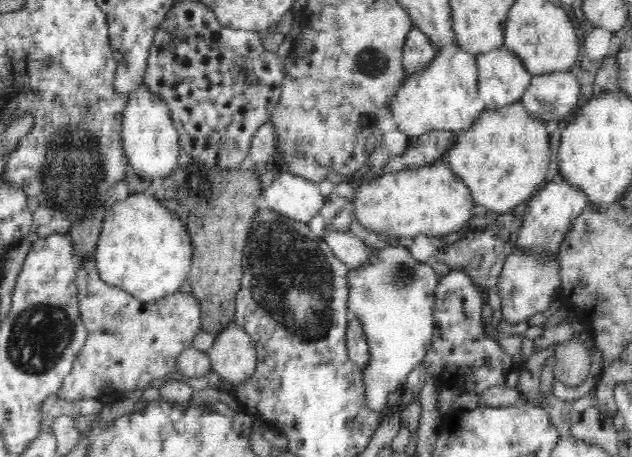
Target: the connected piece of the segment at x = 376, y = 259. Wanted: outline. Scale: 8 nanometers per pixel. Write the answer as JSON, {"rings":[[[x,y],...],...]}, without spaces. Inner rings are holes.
{"rings":[[[392,243],[388,247],[370,247],[370,260],[358,269],[349,270],[349,316],[356,316],[362,323],[368,347],[370,364],[361,368],[365,380],[366,407],[379,412],[386,408],[390,393],[395,390],[408,374],[423,362],[433,339],[436,288],[438,276],[430,265],[414,259],[406,247]]]}

